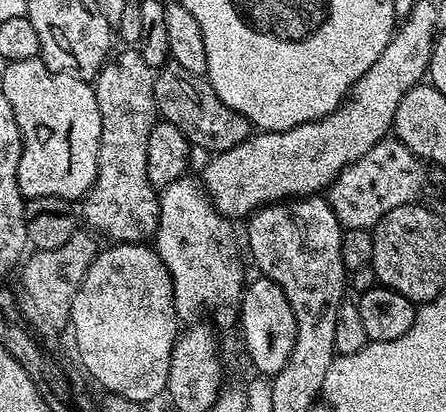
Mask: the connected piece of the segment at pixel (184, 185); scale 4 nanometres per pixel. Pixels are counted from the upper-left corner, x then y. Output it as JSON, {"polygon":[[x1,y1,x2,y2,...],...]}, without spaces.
{"polygon":[[182,174,175,182,160,189,155,251,163,266,167,266,173,283,173,301,178,321,196,321,200,312,213,312,214,318,223,324,232,316,234,319,241,303,243,280,241,284,241,256,237,253,237,236,233,233,233,224,234,221,230,217,224,216,213,205,200,179,192,180,189,174]]}

